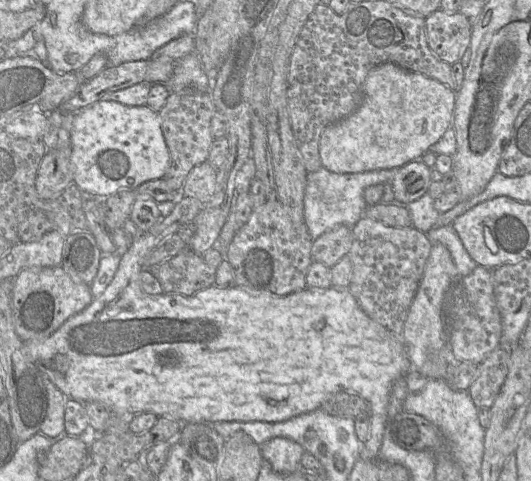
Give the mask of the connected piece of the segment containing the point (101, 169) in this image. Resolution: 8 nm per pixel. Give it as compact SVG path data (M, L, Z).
M100 100L75 113L70 131L74 165L73 182L83 193L111 195L118 190L132 190L141 183L162 178L170 166L170 154L163 136L161 119L148 105L126 106Z

